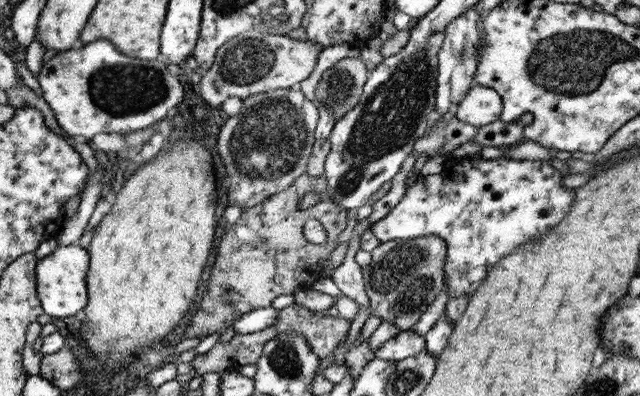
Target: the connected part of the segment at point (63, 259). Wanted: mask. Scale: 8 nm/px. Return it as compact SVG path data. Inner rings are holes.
M78 243L65 245L65 247L59 247L58 245L52 255L38 260L37 292L45 313L58 319L82 315L89 303L87 277L90 264L91 257L89 251L82 249Z

